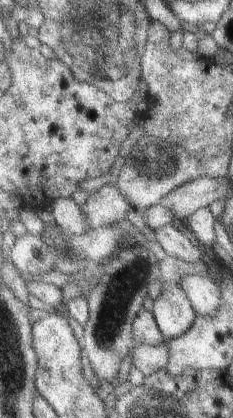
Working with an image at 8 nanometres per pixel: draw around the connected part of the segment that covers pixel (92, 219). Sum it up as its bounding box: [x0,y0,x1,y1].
[81,184,131,228]

